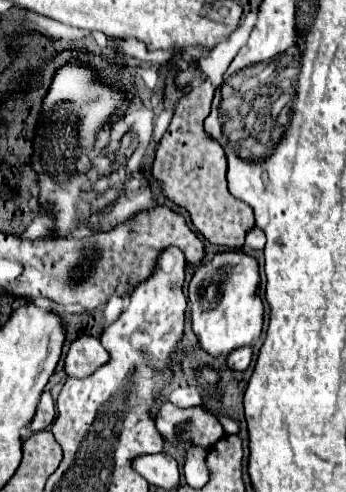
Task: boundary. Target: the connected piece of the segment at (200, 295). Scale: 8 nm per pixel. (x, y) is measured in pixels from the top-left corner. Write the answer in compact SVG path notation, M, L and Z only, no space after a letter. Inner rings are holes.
M226 250L214 254L212 260L206 260L198 270L194 270L188 282L188 298L192 304L192 330L200 346L212 356L226 356L232 370L244 372L252 362L254 340L262 332L264 324L264 302L258 296L260 272L254 256L242 250ZM218 280L218 284L214 284ZM214 284L214 290L206 294L208 286Z

